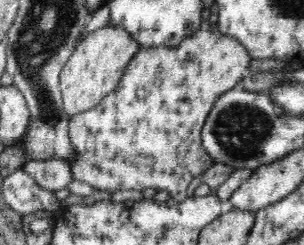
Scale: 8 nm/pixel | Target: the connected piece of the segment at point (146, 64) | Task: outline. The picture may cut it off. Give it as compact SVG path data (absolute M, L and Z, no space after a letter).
M198 30L192 35L184 37L176 46L170 48L167 46L157 46L154 48L140 49L136 52L131 63L126 65L123 71L123 76L120 78L119 84L112 90L98 105L92 109L81 111L70 115L68 133L71 149L74 151L74 161L72 161L71 171L72 178L78 181L85 181L88 185L96 190L109 190L110 192L118 192L123 190L136 189L166 189L170 191L170 195L174 197L174 201L182 203L188 197L188 186L193 179L204 175L215 164L215 159L208 154L204 149L202 140L202 129L207 115L214 108L216 100L220 95L231 90L238 81L243 79L244 71L248 69L251 57L248 55L248 50L236 38L224 35L220 31L210 32L210 30Z

